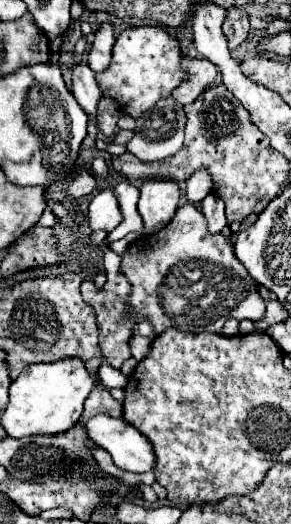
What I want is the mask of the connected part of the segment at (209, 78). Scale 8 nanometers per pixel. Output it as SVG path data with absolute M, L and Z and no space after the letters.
M186 59L186 87L190 87L192 95L202 95L210 85L214 85L218 77L218 67L208 59Z

